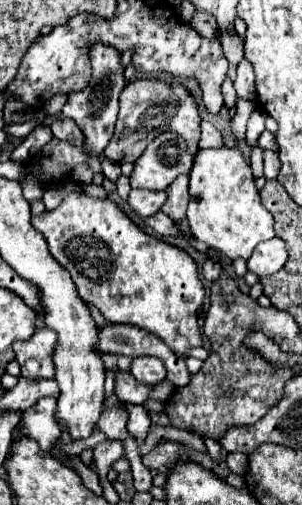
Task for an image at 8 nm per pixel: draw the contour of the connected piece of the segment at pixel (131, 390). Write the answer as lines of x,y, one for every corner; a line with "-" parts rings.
116,371
114,375
114,393
120,401
124,403
134,403
140,405
146,401
146,395
150,393
150,387
140,385
130,373
126,371

